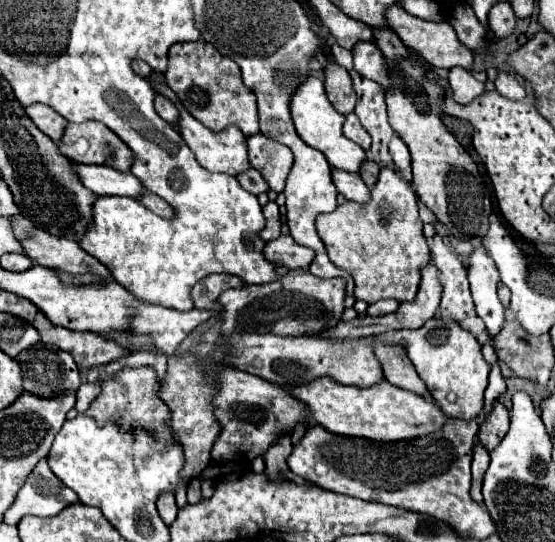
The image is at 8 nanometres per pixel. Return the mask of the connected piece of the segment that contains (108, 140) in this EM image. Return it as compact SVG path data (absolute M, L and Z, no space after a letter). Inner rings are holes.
M93 119L83 121L81 125L67 123L65 133L61 137L59 151L61 151L61 155L65 155L67 159L71 159L75 163L107 165L107 167L113 167L123 173L127 173L133 163L131 149L115 133L111 133L107 125L93 121ZM81 137L89 143L89 149L83 155L79 155L71 147L73 141L77 141Z

